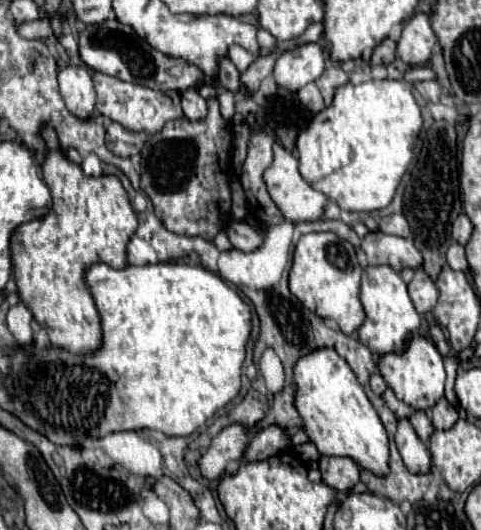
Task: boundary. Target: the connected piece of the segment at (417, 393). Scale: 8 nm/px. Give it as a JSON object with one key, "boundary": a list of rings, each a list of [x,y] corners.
{"boundary":[[[424,337],[410,339],[402,353],[384,353],[378,361],[378,369],[388,387],[392,387],[392,391],[396,393],[396,397],[414,409],[428,409],[444,395],[446,371],[442,357],[434,343]]]}

